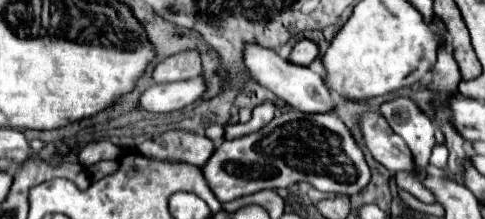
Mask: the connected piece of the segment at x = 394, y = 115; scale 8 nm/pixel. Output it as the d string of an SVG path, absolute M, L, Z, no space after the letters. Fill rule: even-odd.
M398 96L380 106L380 114L386 118L390 128L404 138L408 148L414 154L414 160L420 168L426 168L434 146L434 124L432 120L418 110L418 104L408 96Z

